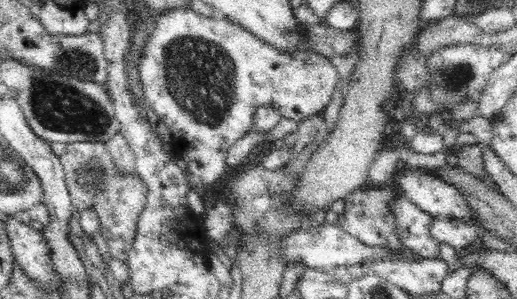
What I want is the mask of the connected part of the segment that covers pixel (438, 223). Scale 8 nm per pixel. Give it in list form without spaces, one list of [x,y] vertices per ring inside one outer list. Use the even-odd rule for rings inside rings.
[[[433,217],[429,229],[435,241],[447,243],[457,250],[468,247],[477,239],[477,228],[479,226],[478,221]]]

